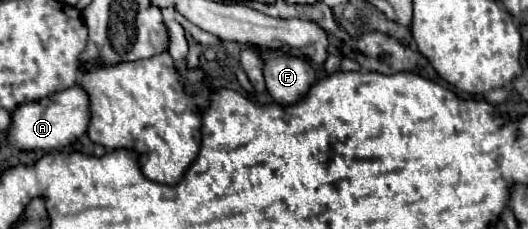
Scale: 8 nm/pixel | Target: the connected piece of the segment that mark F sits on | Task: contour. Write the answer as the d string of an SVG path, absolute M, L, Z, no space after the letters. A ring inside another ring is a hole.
M257 45L253 49L259 51L267 91L277 103L289 105L299 101L315 81L315 71L305 57L289 55L283 49L263 49Z

